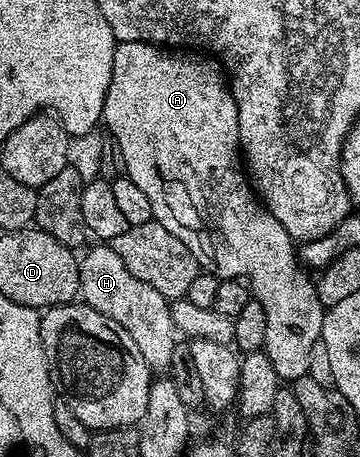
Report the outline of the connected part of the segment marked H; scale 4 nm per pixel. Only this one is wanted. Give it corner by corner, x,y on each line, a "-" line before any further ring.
96,245
80,259
80,294
79,298
93,307
98,313
118,321
126,333
130,333
134,345
138,345
138,353
146,361
149,369
156,373
168,371
170,357
174,357
174,349
178,342
178,332
174,325
169,300
158,293
158,289
146,285
146,281
138,281
130,269
126,269
122,257
114,253
110,245

